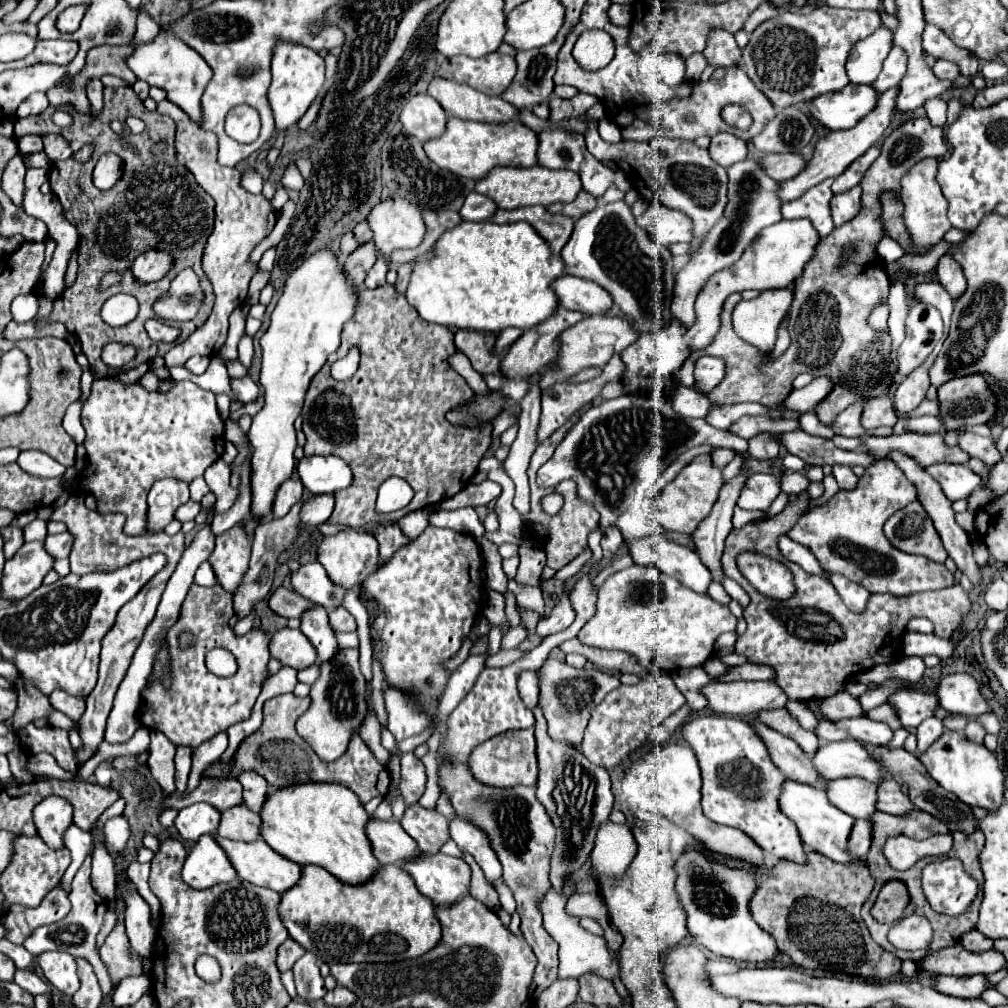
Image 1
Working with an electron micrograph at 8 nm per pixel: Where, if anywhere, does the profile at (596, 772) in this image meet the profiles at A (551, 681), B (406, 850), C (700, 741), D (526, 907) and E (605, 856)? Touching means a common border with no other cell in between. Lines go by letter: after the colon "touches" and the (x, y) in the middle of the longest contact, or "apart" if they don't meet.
A: touches (551, 735)
B: apart
C: apart
D: touches (555, 833)
E: touches (595, 838)

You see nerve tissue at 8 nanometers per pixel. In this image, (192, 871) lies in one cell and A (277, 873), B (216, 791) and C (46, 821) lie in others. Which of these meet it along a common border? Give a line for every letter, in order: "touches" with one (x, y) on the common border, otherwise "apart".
A: touches (226, 854)
B: apart
C: apart

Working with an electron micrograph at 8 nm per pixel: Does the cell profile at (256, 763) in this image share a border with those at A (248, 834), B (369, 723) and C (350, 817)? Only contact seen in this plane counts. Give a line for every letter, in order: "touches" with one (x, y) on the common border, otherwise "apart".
A: apart
B: touches (371, 751)
C: touches (323, 782)

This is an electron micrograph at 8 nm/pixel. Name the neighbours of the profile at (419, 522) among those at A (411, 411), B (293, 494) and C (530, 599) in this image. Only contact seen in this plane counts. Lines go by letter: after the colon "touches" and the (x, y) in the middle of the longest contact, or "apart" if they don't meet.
A: touches (414, 511)
B: apart
C: apart

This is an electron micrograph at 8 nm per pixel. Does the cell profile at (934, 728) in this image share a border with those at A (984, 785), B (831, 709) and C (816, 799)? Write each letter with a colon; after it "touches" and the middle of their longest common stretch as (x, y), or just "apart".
A: touches (933, 742)
B: apart
C: apart

